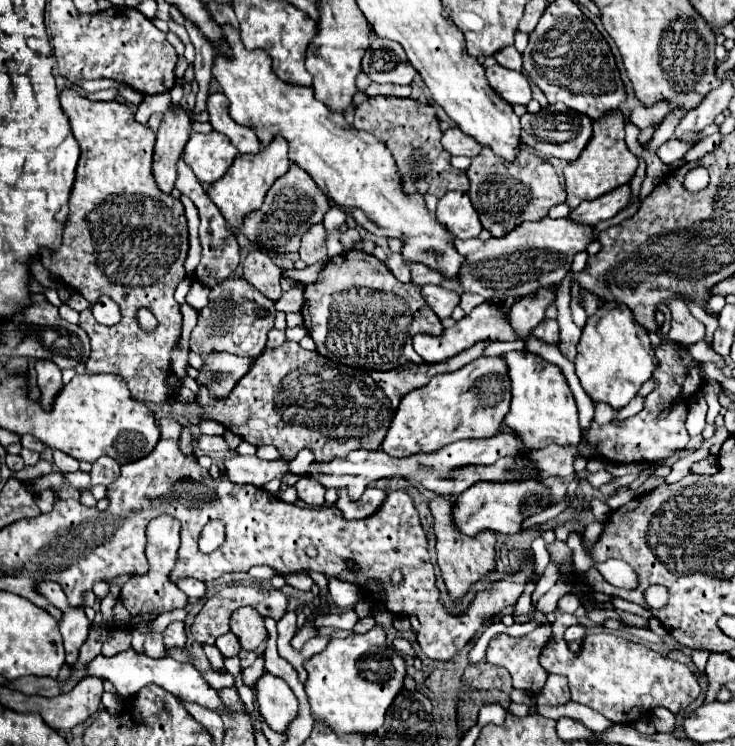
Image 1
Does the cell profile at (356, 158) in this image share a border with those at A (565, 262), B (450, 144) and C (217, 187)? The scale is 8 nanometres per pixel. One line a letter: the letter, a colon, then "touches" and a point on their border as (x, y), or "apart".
A: touches (459, 254)
B: apart
C: touches (287, 144)

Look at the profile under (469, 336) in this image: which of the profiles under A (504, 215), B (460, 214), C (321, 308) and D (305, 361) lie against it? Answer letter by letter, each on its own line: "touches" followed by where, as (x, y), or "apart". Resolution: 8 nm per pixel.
A: apart
B: apart
C: touches (419, 333)
D: touches (457, 353)

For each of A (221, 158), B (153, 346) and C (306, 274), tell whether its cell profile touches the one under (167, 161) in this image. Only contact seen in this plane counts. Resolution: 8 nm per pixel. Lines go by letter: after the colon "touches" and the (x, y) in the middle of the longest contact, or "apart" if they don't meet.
A: touches (186, 142)
B: touches (152, 168)
C: apart

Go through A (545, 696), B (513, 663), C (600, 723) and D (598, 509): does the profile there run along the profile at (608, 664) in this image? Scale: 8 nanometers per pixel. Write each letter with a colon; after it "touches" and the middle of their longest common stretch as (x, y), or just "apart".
A: touches (567, 682)
B: touches (543, 649)
C: touches (593, 710)
D: apart

